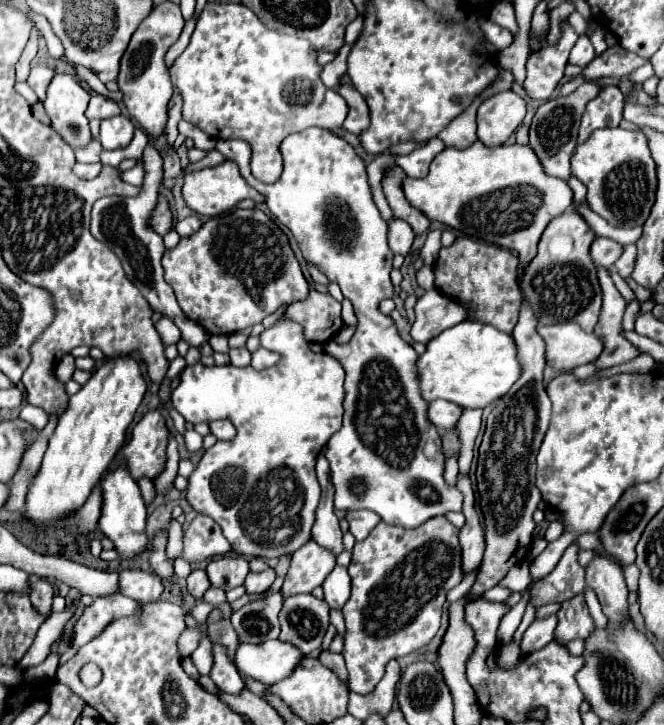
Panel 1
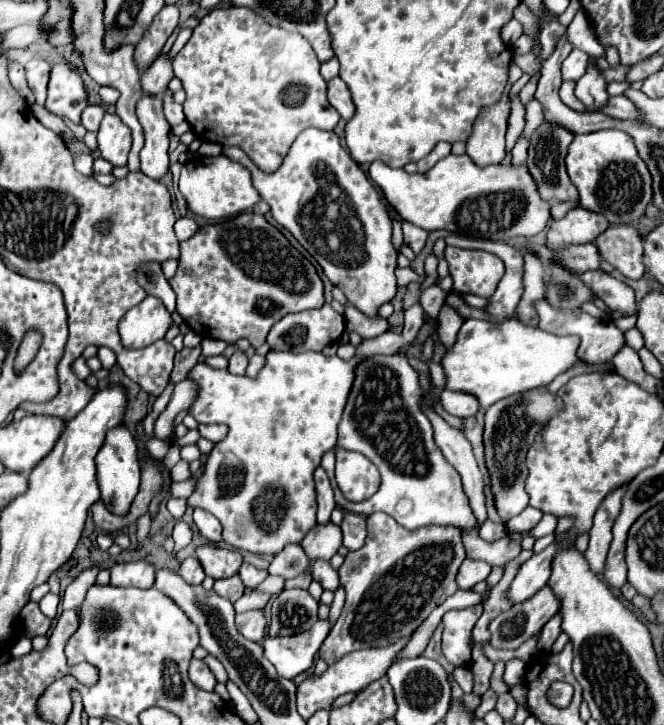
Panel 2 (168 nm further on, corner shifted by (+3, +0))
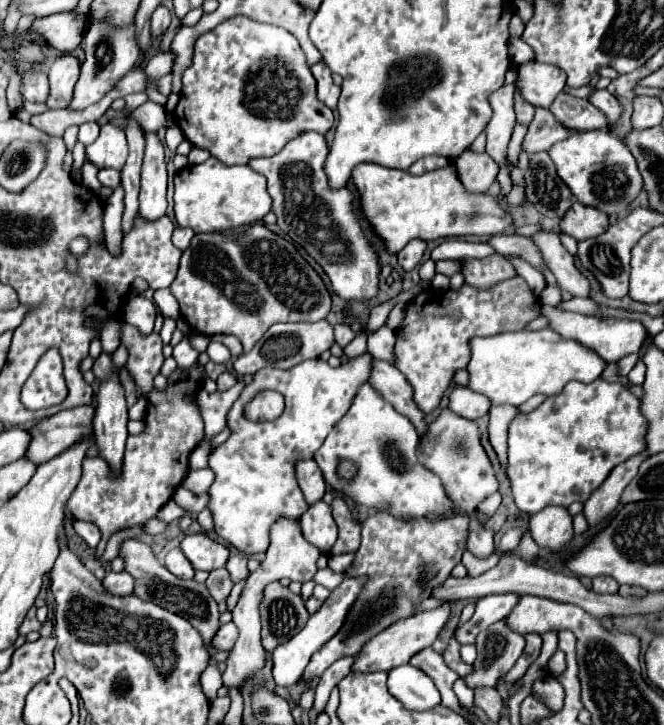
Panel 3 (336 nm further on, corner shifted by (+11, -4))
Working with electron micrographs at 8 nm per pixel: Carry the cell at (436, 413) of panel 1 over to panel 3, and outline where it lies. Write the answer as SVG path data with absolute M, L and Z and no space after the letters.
M457 386L449 396L449 410L455 414L461 414L467 420L485 416L489 408L491 408L491 402L485 396L463 386Z

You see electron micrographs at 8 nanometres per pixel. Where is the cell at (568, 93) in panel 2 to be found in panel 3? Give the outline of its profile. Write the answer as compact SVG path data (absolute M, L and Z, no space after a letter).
M561 92L553 100L551 112L563 126L571 130L595 130L609 126L607 116L599 108L595 108L589 100L575 98L567 92Z

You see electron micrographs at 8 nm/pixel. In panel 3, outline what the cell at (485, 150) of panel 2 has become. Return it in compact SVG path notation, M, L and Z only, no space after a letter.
M465 150L453 162L453 166L457 168L461 182L469 192L487 192L499 172L497 162L487 152L473 150Z

